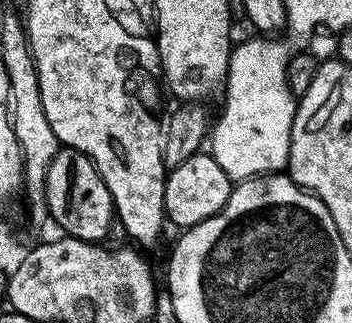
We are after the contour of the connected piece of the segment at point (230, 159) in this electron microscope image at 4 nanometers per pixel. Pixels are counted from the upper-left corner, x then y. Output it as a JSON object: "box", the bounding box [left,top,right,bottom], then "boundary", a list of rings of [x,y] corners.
{"box":[210,37,297,181],"boundary":[[[255,37],[256,39],[248,39],[245,43],[237,42],[232,48],[232,56],[228,59],[228,78],[222,87],[222,95],[224,91],[224,112],[220,116],[215,116],[214,126],[210,131],[210,154],[214,157],[214,161],[218,161],[218,165],[222,165],[224,172],[229,175],[233,181],[243,181],[246,179],[255,179],[261,175],[270,175],[280,173],[287,168],[288,154],[290,153],[290,133],[294,125],[294,113],[296,112],[297,100],[292,94],[292,90],[288,87],[288,62],[292,59],[294,48],[287,43],[286,40],[280,39],[284,37]]]}

